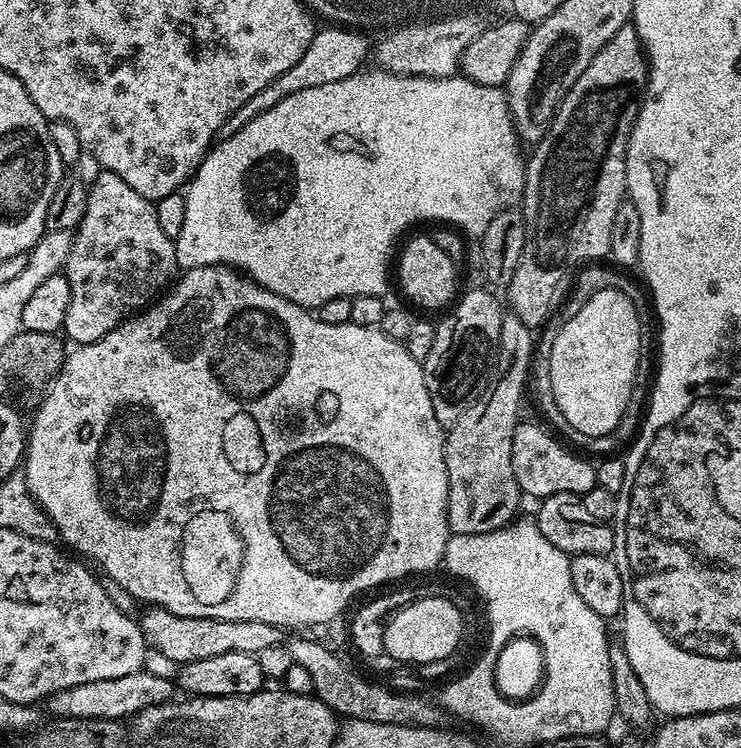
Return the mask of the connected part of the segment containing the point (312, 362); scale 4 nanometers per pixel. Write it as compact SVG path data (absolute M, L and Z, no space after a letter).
M226 264L190 268L183 275L155 301L154 306L145 308L143 312L133 316L130 320L123 320L118 327L110 330L110 334L106 334L106 338L93 344L81 344L72 350L76 352L69 351L64 365L60 368L60 373L49 384L47 392L44 393L35 409L34 415L36 417L33 418L32 424L30 420L30 427L26 432L26 451L22 467L25 470L26 486L29 488L30 494L57 527L59 539L63 543L68 543L69 549L77 548L77 550L72 550L79 553L81 557L89 556L89 558L84 558L91 561L103 575L114 578L114 582L118 582L118 586L122 586L122 590L130 593L137 602L165 608L186 618L270 622L277 624L282 630L288 630L288 628L308 630L304 628L312 628L315 624L328 624L359 592L364 592L367 588L376 588L379 584L386 583L387 580L400 580L403 576L410 575L411 572L426 572L422 574L428 574L432 572L431 568L437 567L439 569L446 546L450 542L448 479L446 478L446 458L444 457L446 428L445 425L438 422L438 418L434 414L434 406L430 402L430 394L426 390L426 378L421 361L410 358L410 354L404 351L403 343L389 339L388 335L381 332L379 327L367 328L351 322L330 326L319 320L309 309L266 290L261 284L256 284L250 277L244 275L243 272L229 268Z

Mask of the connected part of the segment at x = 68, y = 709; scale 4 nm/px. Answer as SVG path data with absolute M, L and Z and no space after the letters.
M141 670L134 674L125 674L122 678L102 678L98 682L86 682L82 686L55 692L48 697L46 707L56 715L56 718L77 720L102 718L124 722L149 707L169 703L177 692L177 685L172 680L158 678L146 670Z

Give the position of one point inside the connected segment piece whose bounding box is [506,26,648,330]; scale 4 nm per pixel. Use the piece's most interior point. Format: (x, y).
(574, 184)

